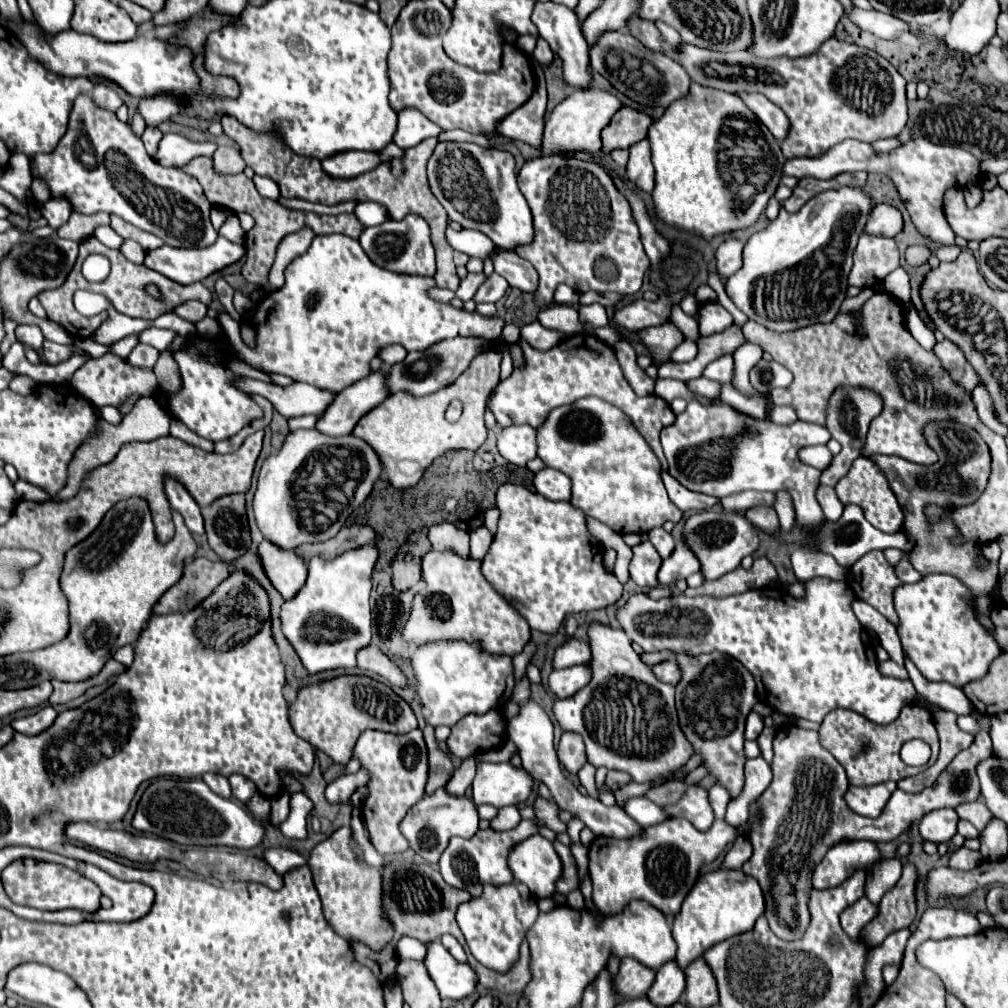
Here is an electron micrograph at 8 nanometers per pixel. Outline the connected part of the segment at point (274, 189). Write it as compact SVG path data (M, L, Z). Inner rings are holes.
M253 176L253 182L255 182L255 186L257 186L257 192L261 194L261 196L265 196L265 198L271 198L271 200L277 200L279 198L279 186L271 180L271 178L267 178L267 176Z

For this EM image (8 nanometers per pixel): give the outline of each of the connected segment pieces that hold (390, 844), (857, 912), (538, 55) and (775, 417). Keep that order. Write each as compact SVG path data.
M415 728L409 734L389 734L379 730L365 730L355 746L353 756L361 760L361 766L371 772L369 782L369 798L361 806L361 814L367 822L371 842L381 854L405 852L409 842L401 836L399 824L405 818L407 810L423 798L427 784L427 746L423 740L423 732Z
M863 896L851 908L847 908L847 912L843 912L841 916L841 926L851 938L857 938L861 928L865 928L865 924L869 924L869 920L873 920L879 912L877 904L865 899L868 898Z
M537 40L537 48L533 52L533 60L541 66L541 68L547 68L551 62L553 62L553 52L549 48L549 44L545 44L545 40Z
M773 406L771 410L771 420L775 424L791 424L797 420L797 412L789 406Z

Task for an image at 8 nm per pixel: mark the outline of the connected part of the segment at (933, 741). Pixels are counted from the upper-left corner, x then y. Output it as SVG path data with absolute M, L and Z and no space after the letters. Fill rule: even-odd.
M915 704L905 706L901 710L899 718L887 726L877 726L877 724L869 722L865 716L851 712L851 710L833 710L821 722L819 740L843 764L847 778L849 778L849 784L853 784L853 786L871 786L871 784L881 784L887 780L895 780L895 782L903 780L903 778L919 774L921 770L935 764L937 754L939 754L939 742L937 742L937 730L935 730L933 716L929 710L919 708ZM913 738L921 738L931 746L931 758L929 758L927 766L913 768L913 766L907 766L899 758L901 746Z

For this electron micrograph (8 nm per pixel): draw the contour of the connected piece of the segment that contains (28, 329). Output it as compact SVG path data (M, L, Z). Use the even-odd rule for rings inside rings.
M23 324L23 326L17 326L17 340L21 340L21 343L31 349L40 349L43 344L43 334L39 328L35 328L33 324Z

